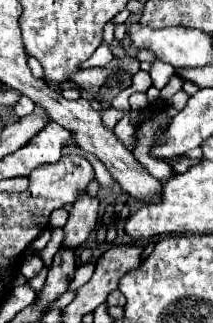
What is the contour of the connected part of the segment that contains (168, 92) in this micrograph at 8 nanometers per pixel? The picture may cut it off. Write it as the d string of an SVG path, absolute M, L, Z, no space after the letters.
M173 75L173 77L169 79L169 83L161 89L161 99L165 99L165 101L171 99L171 97L173 97L181 87L183 87L183 83L185 83L185 81L181 81L177 75Z

